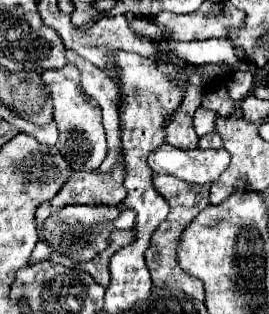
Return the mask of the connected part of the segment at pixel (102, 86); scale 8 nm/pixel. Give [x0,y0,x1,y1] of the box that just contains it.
[66,51,122,173]

